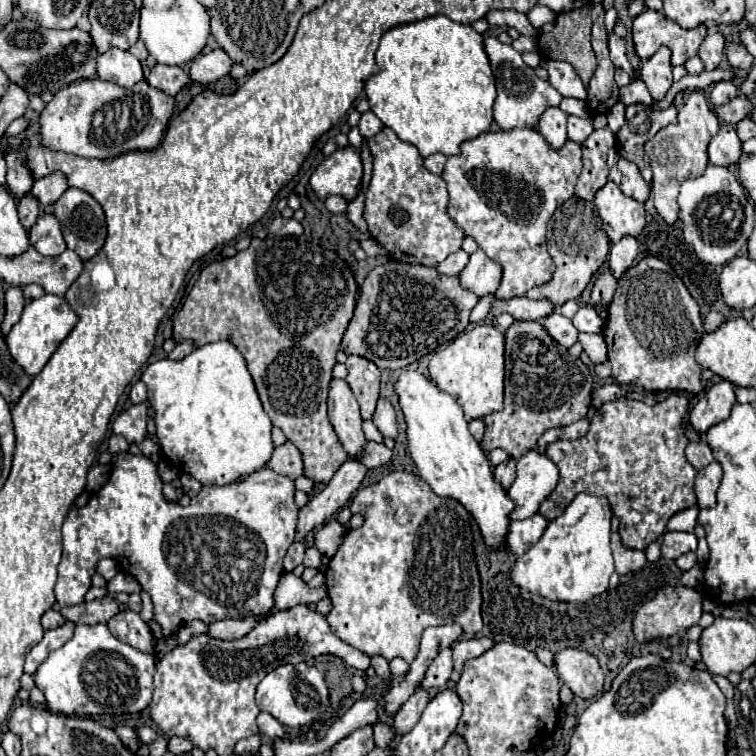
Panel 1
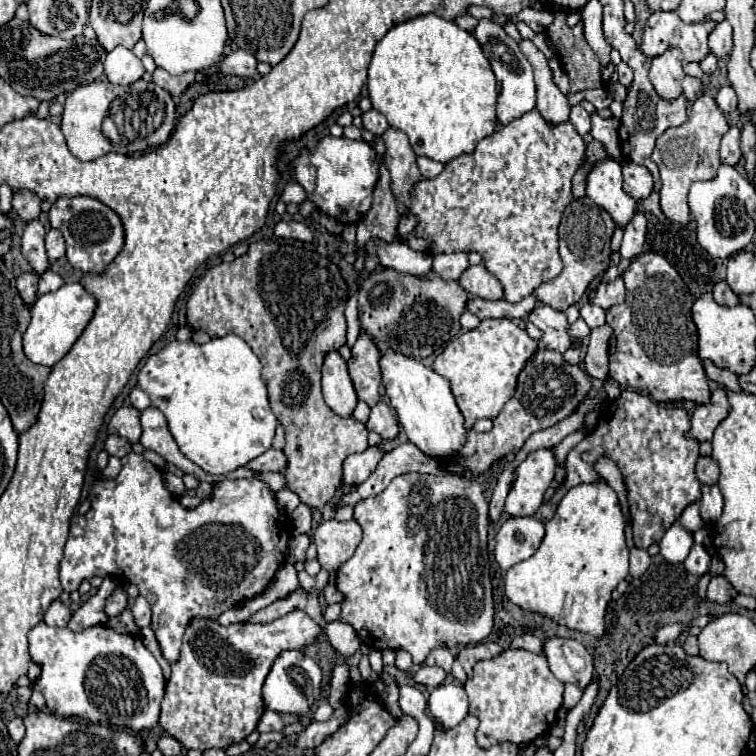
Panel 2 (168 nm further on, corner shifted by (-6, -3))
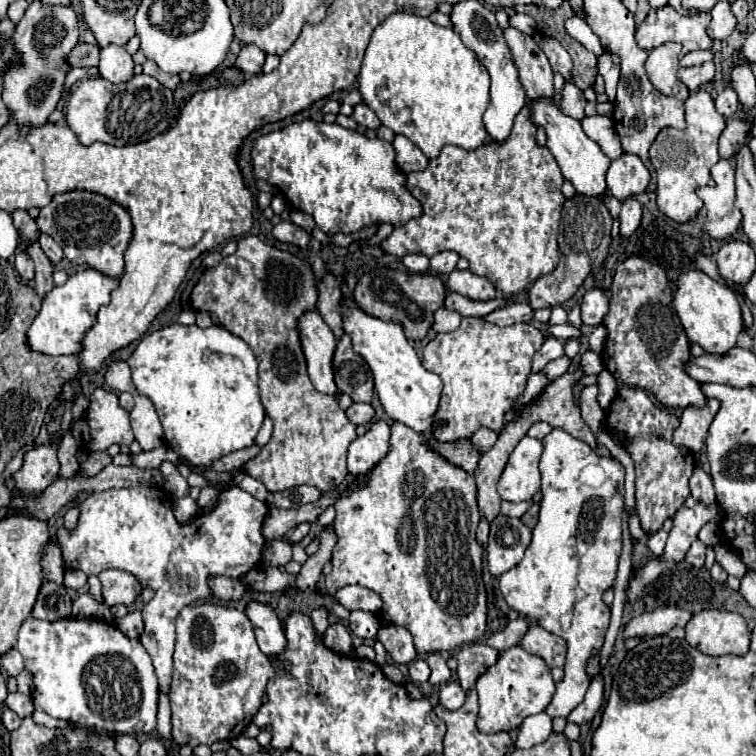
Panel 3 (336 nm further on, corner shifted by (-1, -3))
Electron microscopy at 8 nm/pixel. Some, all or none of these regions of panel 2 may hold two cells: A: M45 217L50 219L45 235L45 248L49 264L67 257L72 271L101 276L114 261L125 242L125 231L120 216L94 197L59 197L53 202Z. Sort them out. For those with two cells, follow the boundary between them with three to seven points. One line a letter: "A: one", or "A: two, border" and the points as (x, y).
A: two, border (48, 227), (55, 228), (61, 234), (65, 244), (65, 254)

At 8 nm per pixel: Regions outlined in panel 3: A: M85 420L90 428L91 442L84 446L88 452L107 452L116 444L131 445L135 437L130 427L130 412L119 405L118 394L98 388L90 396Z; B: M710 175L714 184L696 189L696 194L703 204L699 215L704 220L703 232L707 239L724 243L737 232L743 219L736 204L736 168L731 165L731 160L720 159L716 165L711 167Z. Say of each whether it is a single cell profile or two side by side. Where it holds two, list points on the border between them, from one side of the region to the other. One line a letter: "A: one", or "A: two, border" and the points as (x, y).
A: one
B: one

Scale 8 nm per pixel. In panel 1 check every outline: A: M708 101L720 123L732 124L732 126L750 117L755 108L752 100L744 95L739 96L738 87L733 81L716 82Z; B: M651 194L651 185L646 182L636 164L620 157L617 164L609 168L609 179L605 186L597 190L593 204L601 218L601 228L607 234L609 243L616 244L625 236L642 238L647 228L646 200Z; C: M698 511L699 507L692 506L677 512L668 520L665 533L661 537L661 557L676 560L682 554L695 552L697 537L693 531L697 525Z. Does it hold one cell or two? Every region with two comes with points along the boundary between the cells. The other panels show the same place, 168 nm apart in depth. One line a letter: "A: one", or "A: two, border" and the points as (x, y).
A: two, border (738, 96), (722, 104), (711, 105)
B: two, border (609, 179), (626, 195), (644, 204)
C: two, border (665, 532), (672, 530), (692, 532)

